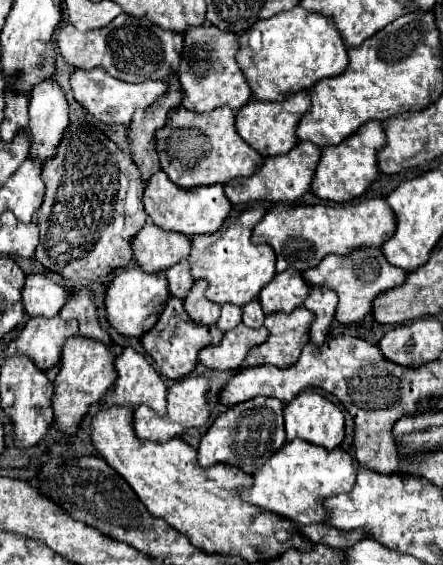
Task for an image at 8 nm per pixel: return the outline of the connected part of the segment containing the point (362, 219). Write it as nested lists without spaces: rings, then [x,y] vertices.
[[[383,198],[361,200],[357,204],[339,206],[301,206],[277,204],[263,220],[255,226],[251,240],[255,244],[269,244],[277,254],[277,272],[295,268],[299,272],[317,266],[327,254],[349,254],[349,250],[375,246],[379,248],[385,240],[395,234],[395,214]]]

